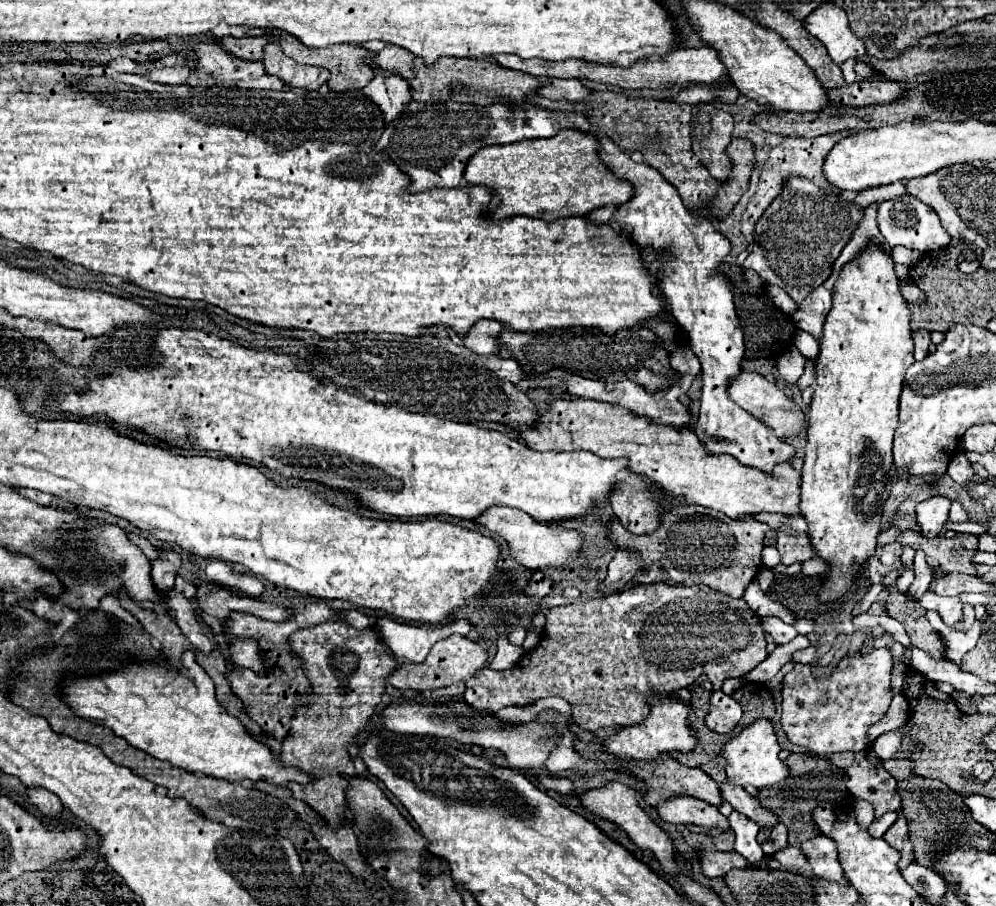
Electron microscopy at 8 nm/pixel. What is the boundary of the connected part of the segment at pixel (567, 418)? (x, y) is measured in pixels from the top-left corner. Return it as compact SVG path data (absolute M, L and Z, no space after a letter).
M557 399L551 403L549 411L537 421L535 429L521 429L521 441L533 447L535 451L591 451L599 457L625 457L629 459L629 469L635 473L643 473L649 481L673 497L683 495L687 503L697 503L715 511L725 513L731 519L743 519L745 515L757 513L781 513L787 517L799 517L799 499L801 499L801 471L793 467L793 463L779 463L773 467L773 473L765 473L755 467L747 467L739 463L731 455L711 455L705 451L703 441L699 441L697 433L691 427L673 427L673 425L659 425L647 417L637 417L633 413L621 411L621 407L591 399L575 399L565 401Z

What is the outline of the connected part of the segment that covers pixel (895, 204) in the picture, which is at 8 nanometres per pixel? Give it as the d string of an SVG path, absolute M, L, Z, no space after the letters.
M907 193L897 197L897 199L883 201L877 209L877 223L879 223L881 235L885 237L889 247L903 245L903 247L909 247L909 249L933 251L933 249L947 247L949 241L951 241L949 233L941 227L937 213L933 213L933 209L929 205L921 203L919 199L915 199L913 195L907 195Z

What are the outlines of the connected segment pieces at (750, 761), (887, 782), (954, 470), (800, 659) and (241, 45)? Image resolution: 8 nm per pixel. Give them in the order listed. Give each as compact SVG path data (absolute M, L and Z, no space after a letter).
M759 719L753 725L745 727L735 739L731 739L725 747L723 747L723 757L727 759L725 771L727 771L727 781L731 785L753 785L757 789L769 787L769 785L777 785L785 779L785 775L789 775L789 767L779 759L779 743L777 737L773 733L773 725L771 721Z
M873 749L857 753L853 765L847 769L847 775L849 793L857 799L871 803L875 809L875 819L879 819L887 811L901 809L897 781L891 773L885 771L883 761L873 753Z
M961 451L951 459L947 473L949 473L949 477L951 477L953 481L961 481L961 483L965 483L965 485L977 481L977 479L975 479L977 473L973 471L973 465L971 465L969 459L965 457L965 453L961 453Z
M807 647L807 649L801 649L793 655L793 661L797 663L817 663L817 649L815 647Z
M259 35L259 37L243 37L243 39L237 39L237 37L221 37L219 39L221 45L237 55L237 57L243 57L243 59L261 59L263 51L265 51L265 45L267 45L267 37L265 35Z

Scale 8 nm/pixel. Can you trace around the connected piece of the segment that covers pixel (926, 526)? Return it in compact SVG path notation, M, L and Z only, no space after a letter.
M933 495L917 505L917 523L925 537L935 537L943 531L943 525L949 517L951 499L943 495Z

